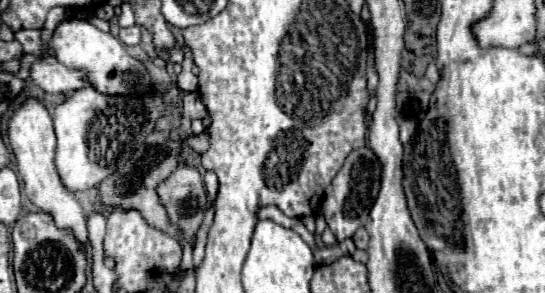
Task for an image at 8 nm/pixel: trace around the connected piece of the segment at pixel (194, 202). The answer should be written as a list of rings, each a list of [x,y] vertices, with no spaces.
[[[182,164],[164,184],[160,184],[158,196],[168,208],[168,216],[172,216],[176,226],[184,232],[182,244],[190,244],[190,238],[200,228],[204,212],[210,206],[200,170]]]

